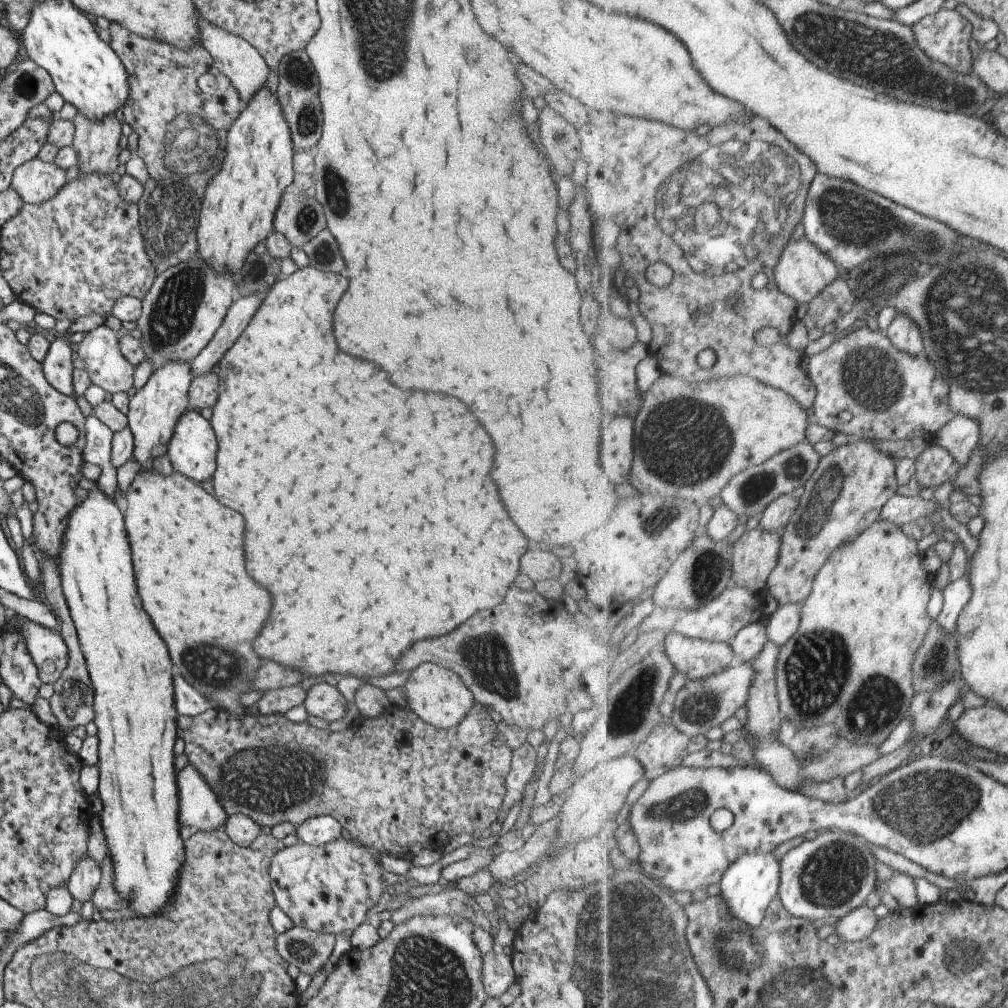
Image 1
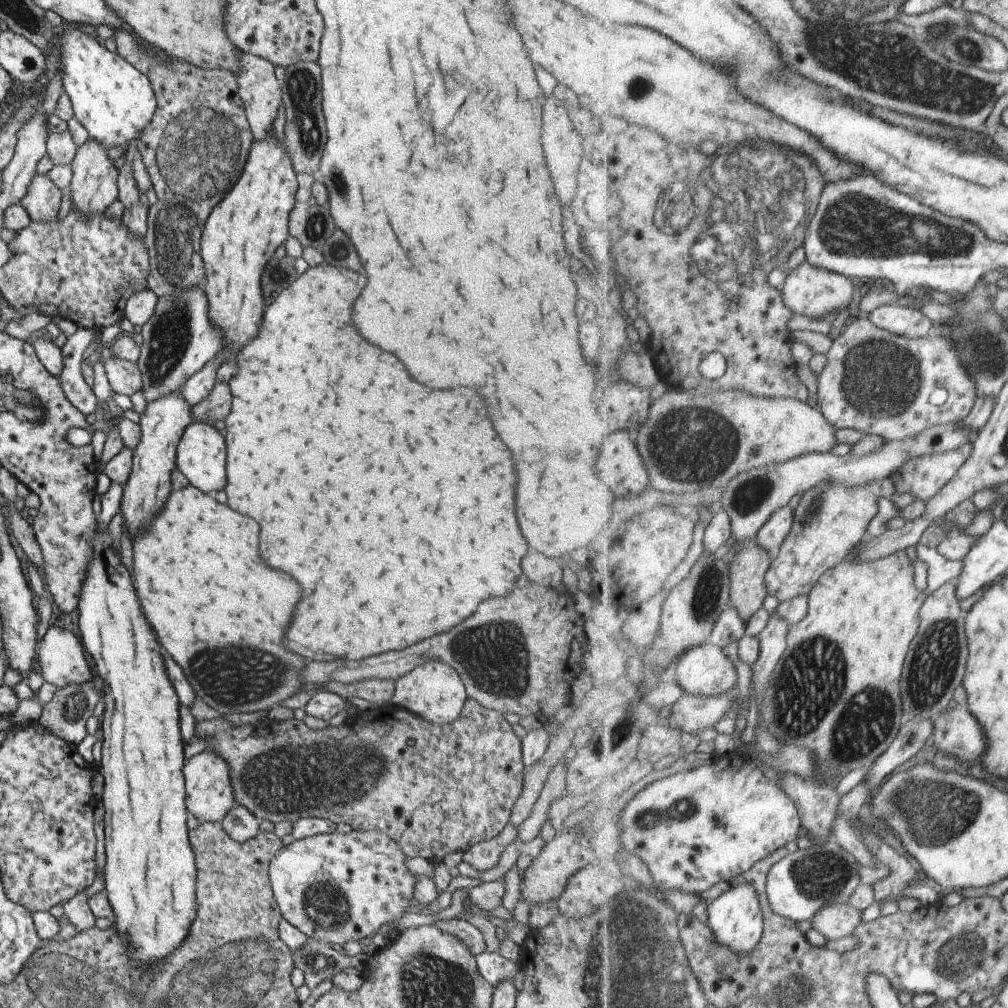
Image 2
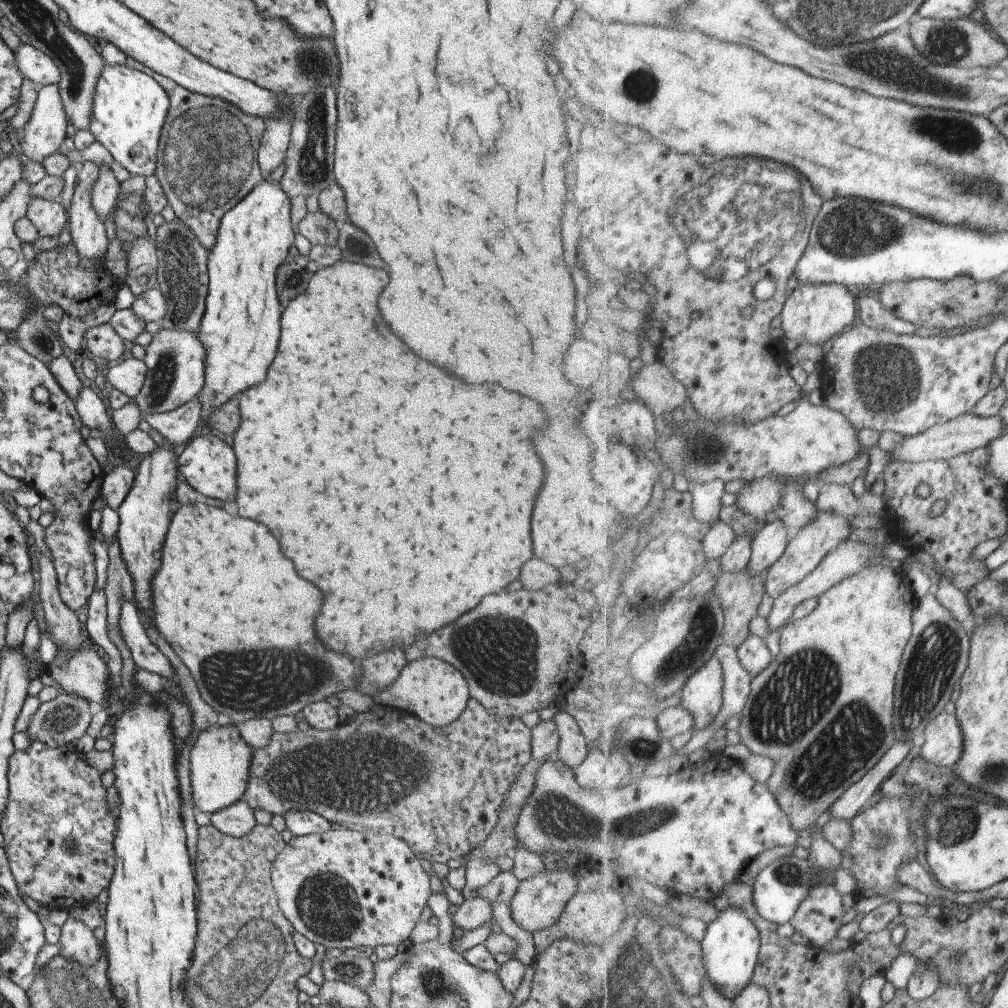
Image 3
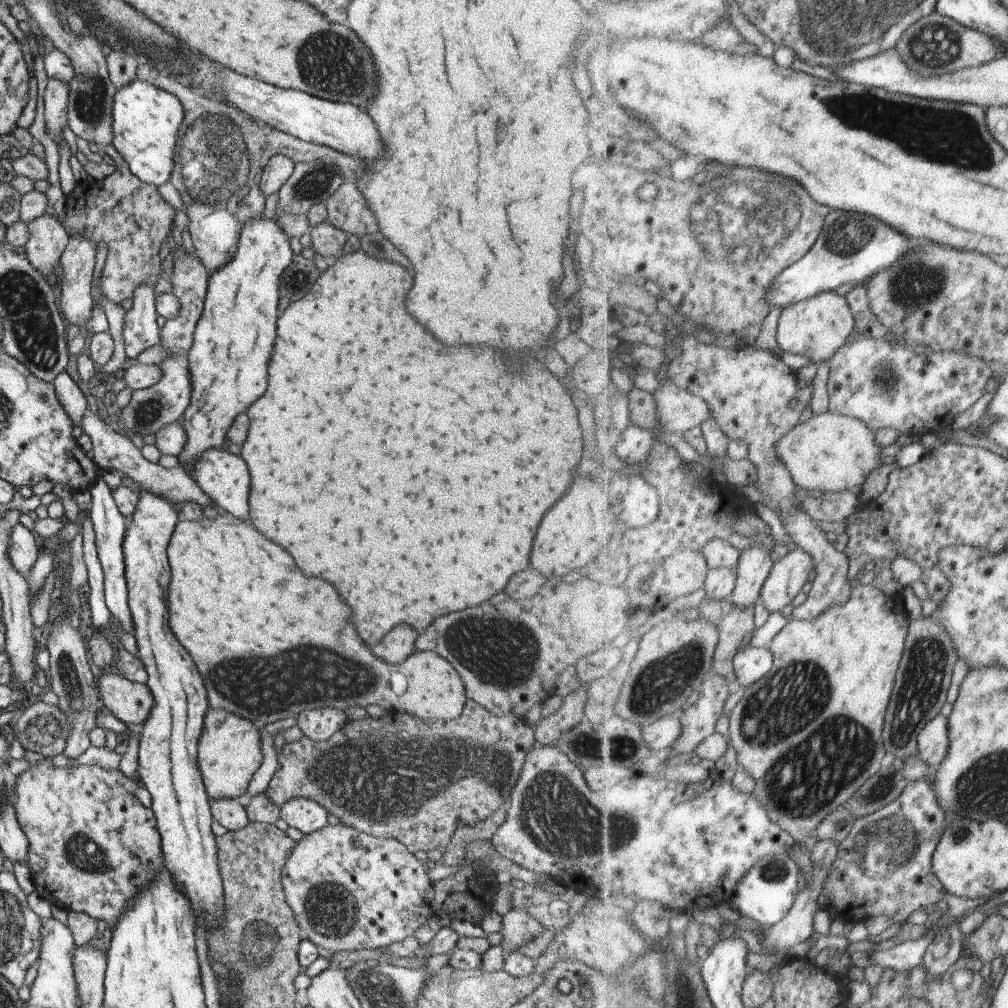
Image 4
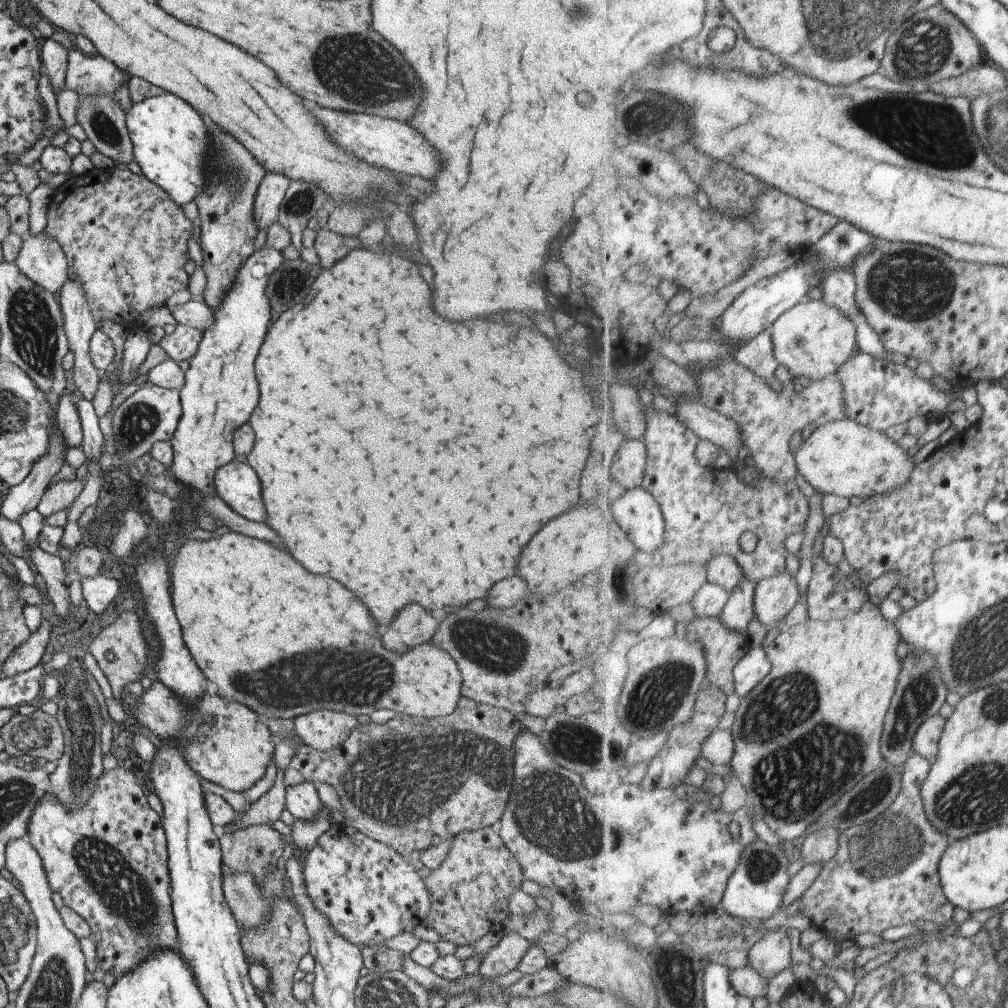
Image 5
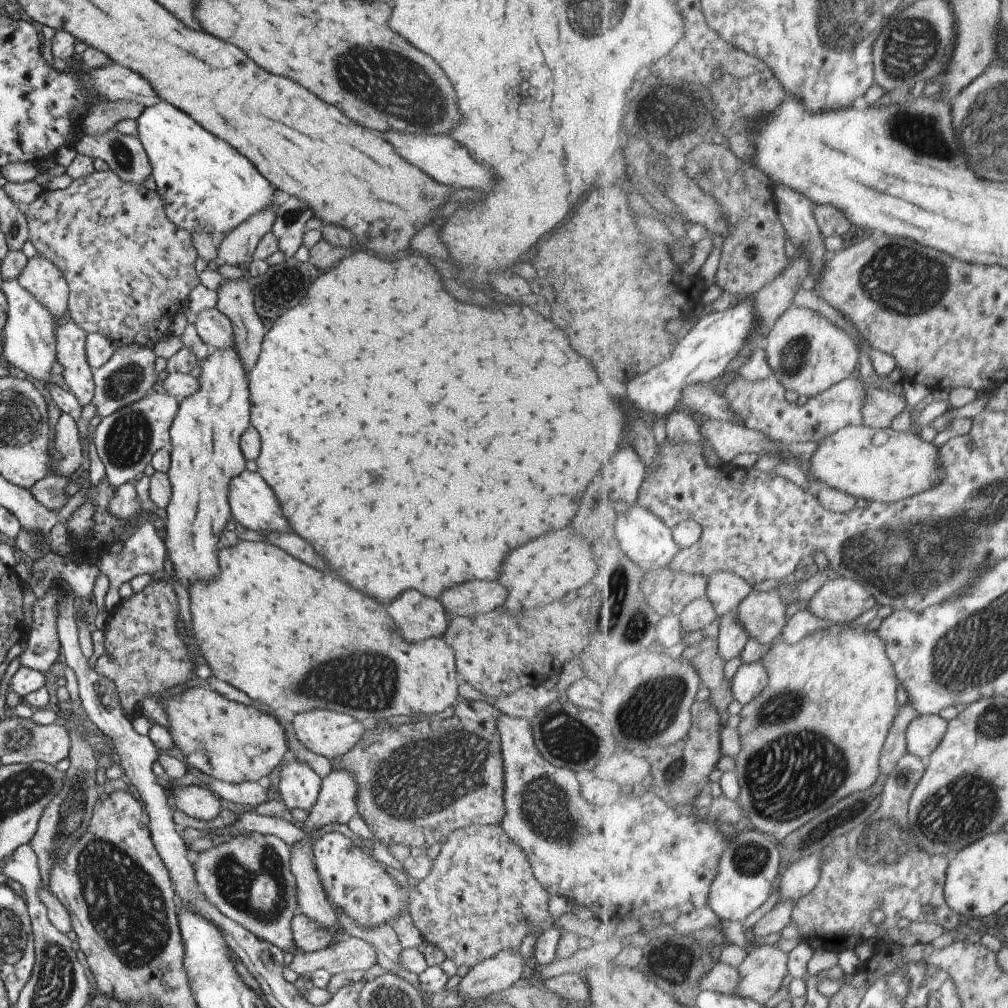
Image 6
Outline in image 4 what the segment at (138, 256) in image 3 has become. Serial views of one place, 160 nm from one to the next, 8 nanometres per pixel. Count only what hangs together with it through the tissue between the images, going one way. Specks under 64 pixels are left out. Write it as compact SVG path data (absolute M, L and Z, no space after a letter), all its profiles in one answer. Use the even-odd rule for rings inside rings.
M139 284L131 294L131 309L125 312L121 329L126 358L135 359L143 350L160 344L153 287L153 284Z

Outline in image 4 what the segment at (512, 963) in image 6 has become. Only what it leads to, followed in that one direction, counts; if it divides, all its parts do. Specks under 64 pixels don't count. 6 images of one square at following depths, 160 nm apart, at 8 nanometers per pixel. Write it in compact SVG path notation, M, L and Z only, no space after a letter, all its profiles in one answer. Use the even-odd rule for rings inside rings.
M511 908L502 918L500 946L503 949L503 956L505 957L515 948L533 941L539 932L541 932L541 926L536 922L536 918Z

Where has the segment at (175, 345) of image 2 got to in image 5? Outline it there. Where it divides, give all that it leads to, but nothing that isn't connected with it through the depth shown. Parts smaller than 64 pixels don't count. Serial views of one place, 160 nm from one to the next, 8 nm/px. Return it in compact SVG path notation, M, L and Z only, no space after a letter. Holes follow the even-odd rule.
M145 385L127 396L111 416L111 436L114 440L113 458L125 468L127 475L131 473L134 462L142 458L155 442L169 441L181 415L179 390L161 389L153 385Z

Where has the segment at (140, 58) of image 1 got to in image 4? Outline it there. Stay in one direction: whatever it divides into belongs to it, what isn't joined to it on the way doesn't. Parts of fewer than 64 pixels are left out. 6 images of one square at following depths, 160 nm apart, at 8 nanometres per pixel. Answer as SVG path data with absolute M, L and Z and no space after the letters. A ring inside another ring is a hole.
M138 61L136 80L149 82L155 88L175 96L183 108L183 121L176 139L175 166L169 182L185 205L187 230L195 248L195 256L205 266L207 275L233 259L241 224L245 224L253 216L262 216L264 197L259 189L259 182L262 169L271 156L283 154L293 163L325 162L337 166L343 179L350 182L355 182L357 172L362 173L365 169L362 160L359 164L347 154L341 154L327 146L295 139L289 134L257 123L229 104L197 96L185 84L159 74L147 62Z

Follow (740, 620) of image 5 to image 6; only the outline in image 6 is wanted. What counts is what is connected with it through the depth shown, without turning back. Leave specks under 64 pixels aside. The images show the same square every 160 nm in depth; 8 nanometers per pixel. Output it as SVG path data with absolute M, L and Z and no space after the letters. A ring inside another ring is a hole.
M733 610L729 614L720 616L719 654L723 660L733 660L741 656L741 652L747 646L749 632L745 626L739 622L738 610Z

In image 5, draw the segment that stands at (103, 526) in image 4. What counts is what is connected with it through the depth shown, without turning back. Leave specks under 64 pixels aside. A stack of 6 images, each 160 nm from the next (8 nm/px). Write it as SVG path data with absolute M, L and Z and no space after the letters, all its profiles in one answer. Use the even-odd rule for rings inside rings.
M74 398L73 404L77 408L77 416L82 431L81 450L87 461L99 458L103 451L102 434L99 430L99 416L93 409L93 404L85 398Z

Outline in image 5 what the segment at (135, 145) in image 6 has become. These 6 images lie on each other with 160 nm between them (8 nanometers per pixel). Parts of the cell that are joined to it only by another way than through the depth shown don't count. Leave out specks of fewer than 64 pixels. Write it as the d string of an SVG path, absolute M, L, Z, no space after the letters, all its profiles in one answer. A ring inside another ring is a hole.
M80 96L75 122L96 152L121 164L133 161L124 113L113 96Z

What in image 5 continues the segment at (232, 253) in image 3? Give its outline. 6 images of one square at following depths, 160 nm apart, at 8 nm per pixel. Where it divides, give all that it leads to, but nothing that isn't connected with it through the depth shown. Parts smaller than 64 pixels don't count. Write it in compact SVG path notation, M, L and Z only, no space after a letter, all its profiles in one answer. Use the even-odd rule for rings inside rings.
M262 246L253 250L233 276L233 284L225 288L221 302L213 308L213 320L203 330L195 354L187 360L189 366L179 390L181 415L171 439L172 462L168 472L175 480L197 495L216 496L213 474L217 468L234 460L233 432L249 421L259 399L259 384L255 376L255 358L263 342L269 310L265 288L269 276L283 264L281 252Z

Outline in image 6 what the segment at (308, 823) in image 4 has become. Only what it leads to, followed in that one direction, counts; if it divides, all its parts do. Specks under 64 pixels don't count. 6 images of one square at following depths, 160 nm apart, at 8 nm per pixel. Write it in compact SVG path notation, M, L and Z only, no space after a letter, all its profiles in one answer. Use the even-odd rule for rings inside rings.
M287 758L289 761L279 772L279 787L276 790L288 810L297 808L309 811L317 801L321 779L305 762Z

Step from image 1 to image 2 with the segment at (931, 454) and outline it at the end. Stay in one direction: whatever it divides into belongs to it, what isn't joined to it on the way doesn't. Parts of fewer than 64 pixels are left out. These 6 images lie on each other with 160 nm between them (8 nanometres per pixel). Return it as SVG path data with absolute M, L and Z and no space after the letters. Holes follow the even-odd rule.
M969 442L950 453L919 457L905 463L897 476L891 476L896 492L910 492L915 500L926 504L957 474L972 450Z

